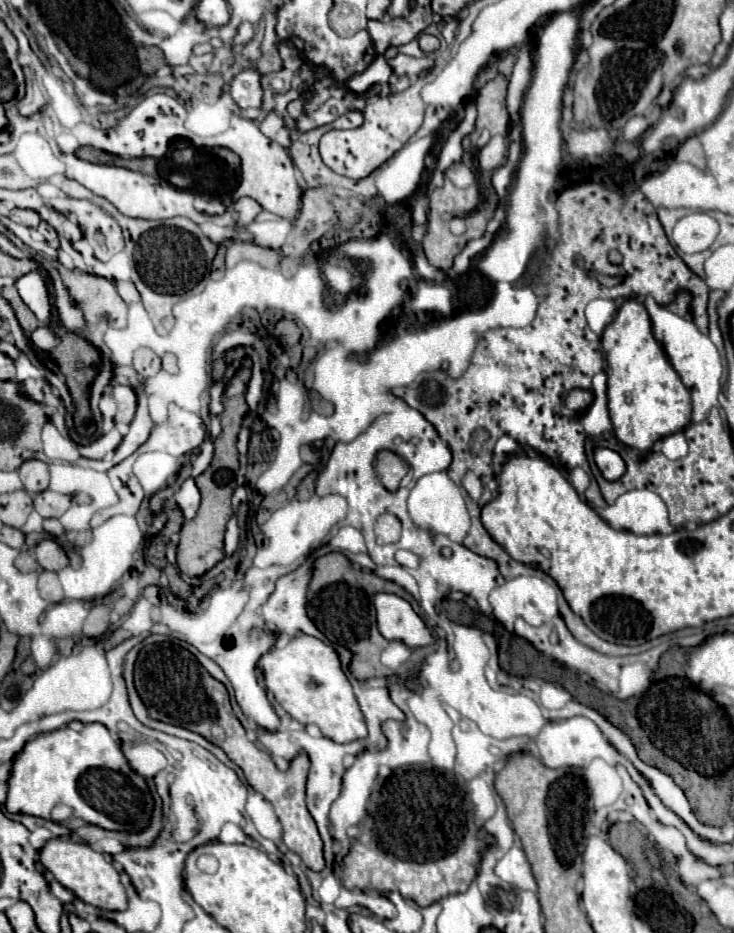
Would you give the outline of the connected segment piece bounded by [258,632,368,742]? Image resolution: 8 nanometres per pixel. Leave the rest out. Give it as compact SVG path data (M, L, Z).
M298 632L284 648L266 652L258 666L264 672L266 688L294 720L302 724L316 724L320 732L334 742L352 742L368 736L362 710L342 670L340 656L332 646Z

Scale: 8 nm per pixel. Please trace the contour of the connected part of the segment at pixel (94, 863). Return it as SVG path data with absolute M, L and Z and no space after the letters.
M50 838L40 850L40 860L56 876L56 880L62 886L70 888L82 902L106 910L126 910L126 890L116 868L104 858L104 854L92 850L88 844L78 844L64 838Z

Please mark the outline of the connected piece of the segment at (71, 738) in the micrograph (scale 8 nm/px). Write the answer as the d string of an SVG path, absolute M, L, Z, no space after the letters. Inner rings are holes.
M86 724L80 732L64 726L54 732L40 734L32 738L14 758L12 772L8 778L8 800L6 800L8 812L22 812L48 820L50 810L56 804L70 806L74 810L72 816L84 818L88 824L96 824L104 830L128 830L128 832L142 830L148 824L154 808L146 780L128 766L120 746L114 742L108 728L102 724Z

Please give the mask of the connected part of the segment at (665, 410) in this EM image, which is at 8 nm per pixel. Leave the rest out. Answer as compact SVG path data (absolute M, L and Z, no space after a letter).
M628 298L618 308L618 314L602 332L602 348L608 362L608 410L618 440L638 450L650 450L656 440L680 432L690 424L690 392L654 338L644 304Z

